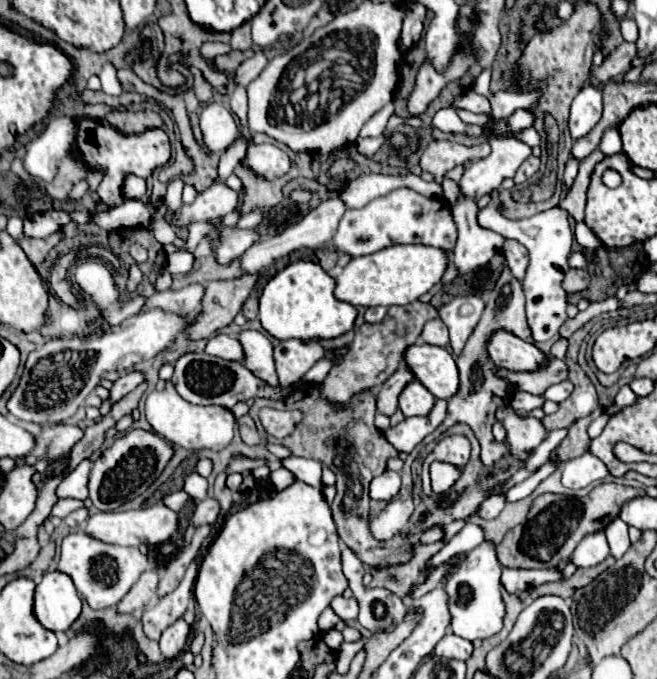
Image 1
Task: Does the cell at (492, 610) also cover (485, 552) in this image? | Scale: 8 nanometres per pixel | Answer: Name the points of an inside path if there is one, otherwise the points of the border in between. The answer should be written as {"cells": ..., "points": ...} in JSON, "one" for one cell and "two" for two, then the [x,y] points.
{"cells":"one","points":[[485,581]]}

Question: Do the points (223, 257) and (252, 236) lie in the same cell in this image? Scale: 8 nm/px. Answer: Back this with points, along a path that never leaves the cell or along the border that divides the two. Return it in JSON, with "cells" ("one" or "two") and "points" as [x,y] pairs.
{"cells":"one","points":[[236,249]]}

